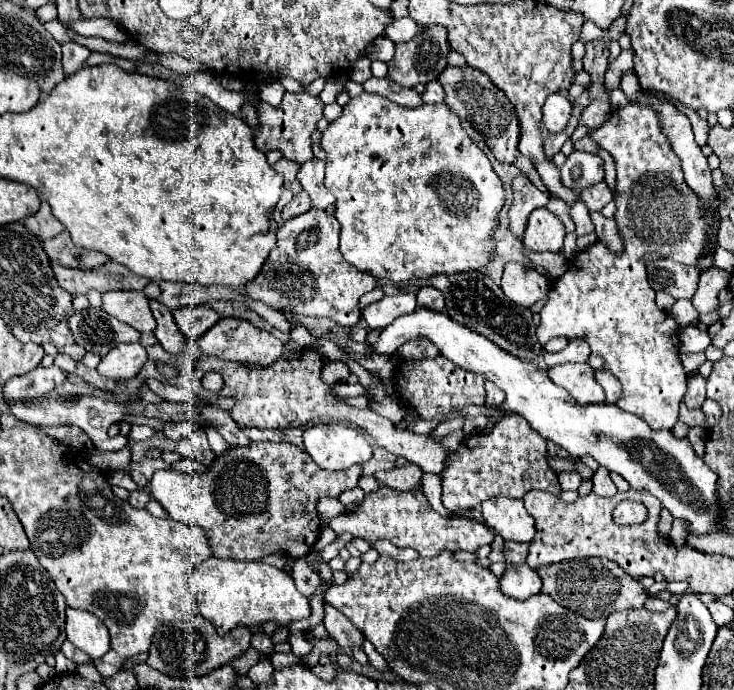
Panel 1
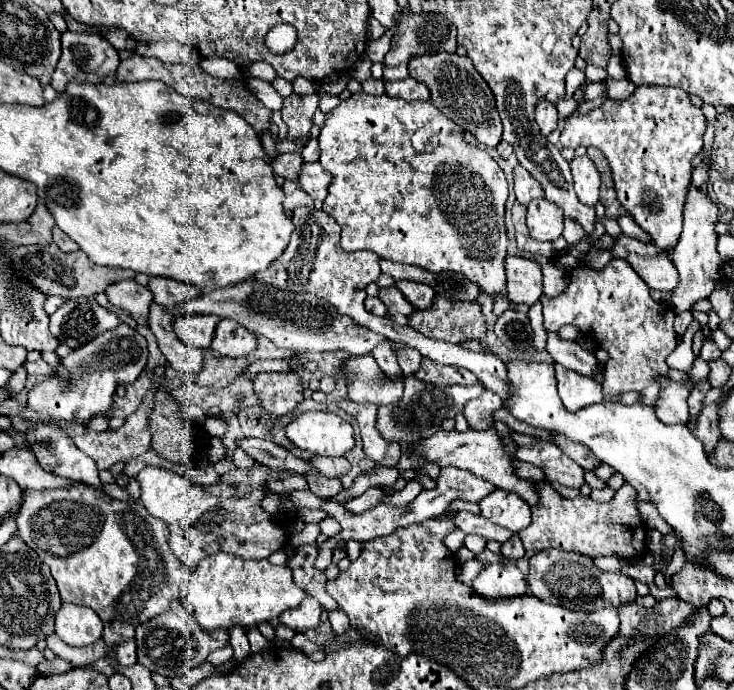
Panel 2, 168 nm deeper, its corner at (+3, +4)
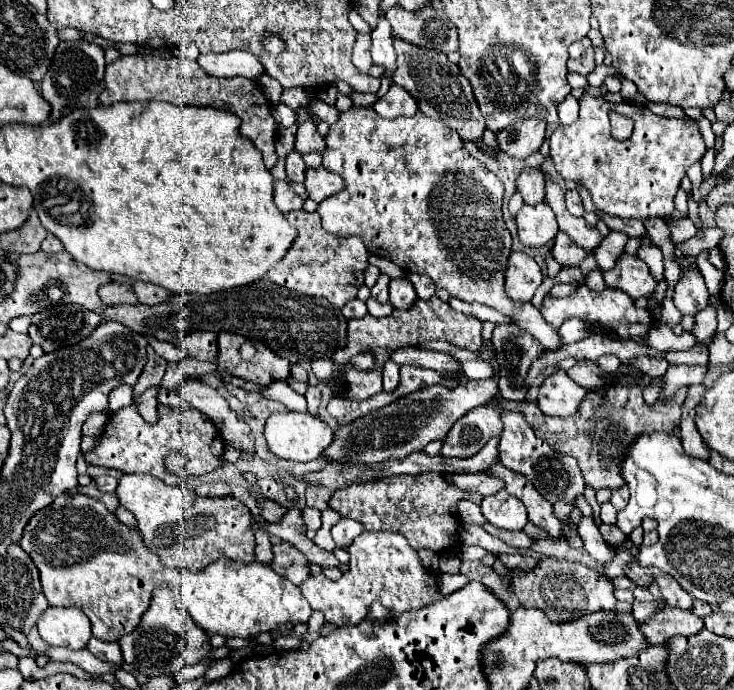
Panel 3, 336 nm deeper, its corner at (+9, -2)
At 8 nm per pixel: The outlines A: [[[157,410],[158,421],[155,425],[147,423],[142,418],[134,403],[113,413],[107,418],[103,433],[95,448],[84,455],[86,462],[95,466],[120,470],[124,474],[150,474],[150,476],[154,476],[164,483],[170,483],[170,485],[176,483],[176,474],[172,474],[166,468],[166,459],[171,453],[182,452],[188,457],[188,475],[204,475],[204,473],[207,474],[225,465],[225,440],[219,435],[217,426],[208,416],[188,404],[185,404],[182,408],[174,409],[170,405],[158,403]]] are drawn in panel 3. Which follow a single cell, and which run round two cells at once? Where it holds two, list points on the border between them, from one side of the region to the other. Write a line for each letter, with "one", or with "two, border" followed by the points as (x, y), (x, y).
A: one

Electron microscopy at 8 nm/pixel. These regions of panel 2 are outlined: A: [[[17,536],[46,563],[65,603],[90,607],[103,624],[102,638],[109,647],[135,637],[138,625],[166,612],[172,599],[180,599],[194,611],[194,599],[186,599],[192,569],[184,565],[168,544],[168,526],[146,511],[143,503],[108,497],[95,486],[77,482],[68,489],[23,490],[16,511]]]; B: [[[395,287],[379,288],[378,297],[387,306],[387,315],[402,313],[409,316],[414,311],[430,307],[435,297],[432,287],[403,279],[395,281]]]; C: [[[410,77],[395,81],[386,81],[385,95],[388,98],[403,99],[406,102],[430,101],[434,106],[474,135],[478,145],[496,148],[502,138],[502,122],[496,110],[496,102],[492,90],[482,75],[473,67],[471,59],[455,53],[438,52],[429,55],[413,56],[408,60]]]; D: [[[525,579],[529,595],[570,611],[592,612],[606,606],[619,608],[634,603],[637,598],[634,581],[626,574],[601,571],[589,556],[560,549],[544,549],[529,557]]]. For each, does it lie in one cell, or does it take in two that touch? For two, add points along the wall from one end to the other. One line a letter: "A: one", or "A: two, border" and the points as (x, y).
A: one
B: two, border (395, 285), (404, 297), (416, 309)
C: two, border (410, 77), (412, 76), (419, 80), (428, 89), (429, 99)
D: one

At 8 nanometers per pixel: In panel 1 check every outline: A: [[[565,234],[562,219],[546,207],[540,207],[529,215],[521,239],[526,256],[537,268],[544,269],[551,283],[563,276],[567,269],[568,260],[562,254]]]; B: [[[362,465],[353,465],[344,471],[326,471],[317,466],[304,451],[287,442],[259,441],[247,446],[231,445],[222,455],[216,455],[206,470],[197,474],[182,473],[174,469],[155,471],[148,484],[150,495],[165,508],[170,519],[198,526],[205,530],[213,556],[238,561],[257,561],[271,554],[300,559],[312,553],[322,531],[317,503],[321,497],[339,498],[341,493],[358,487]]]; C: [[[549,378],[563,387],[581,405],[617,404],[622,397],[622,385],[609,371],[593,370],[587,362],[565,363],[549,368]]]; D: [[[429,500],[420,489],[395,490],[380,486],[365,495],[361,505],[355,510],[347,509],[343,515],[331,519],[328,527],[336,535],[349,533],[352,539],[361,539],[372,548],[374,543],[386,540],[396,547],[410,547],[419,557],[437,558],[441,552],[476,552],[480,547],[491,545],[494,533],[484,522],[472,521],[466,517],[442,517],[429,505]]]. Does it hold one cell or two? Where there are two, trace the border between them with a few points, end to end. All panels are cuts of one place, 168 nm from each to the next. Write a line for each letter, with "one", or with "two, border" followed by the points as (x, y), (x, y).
A: two, border (523, 246), (536, 252), (549, 251), (561, 254)
B: one
C: two, border (594, 370), (593, 374), (604, 391), (606, 401)
D: one

